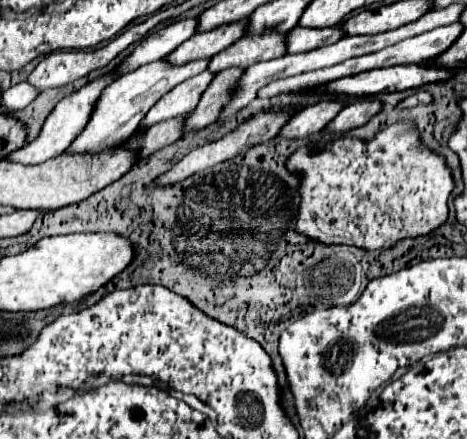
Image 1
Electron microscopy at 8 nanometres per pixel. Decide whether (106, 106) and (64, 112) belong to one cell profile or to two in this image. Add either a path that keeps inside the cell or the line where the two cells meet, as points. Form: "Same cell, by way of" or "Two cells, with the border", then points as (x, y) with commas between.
Two cells, with the border (67, 151), (70, 144), (80, 136), (81, 131), (84, 131), (84, 128), (88, 125), (97, 99), (108, 86), (111, 86), (119, 78), (119, 75)

